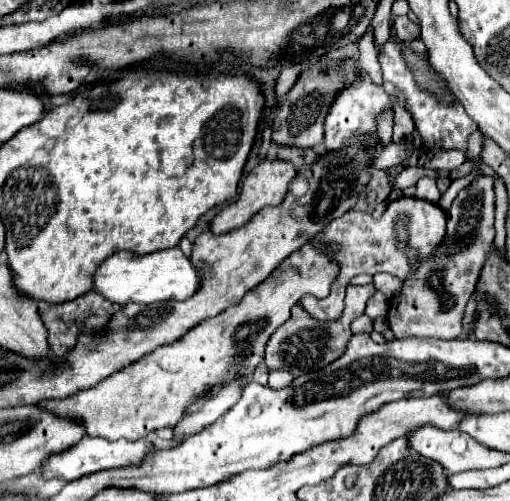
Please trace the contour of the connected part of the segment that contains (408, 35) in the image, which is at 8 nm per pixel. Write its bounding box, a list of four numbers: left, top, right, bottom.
[395,16,419,42]

